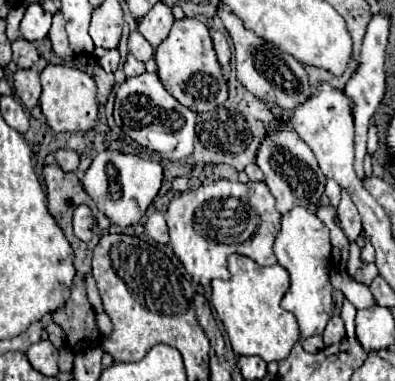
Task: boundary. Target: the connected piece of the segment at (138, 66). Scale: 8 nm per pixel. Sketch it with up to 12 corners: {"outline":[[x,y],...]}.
{"outline":[[128,54],[124,74],[128,78],[146,72],[144,62]]}

